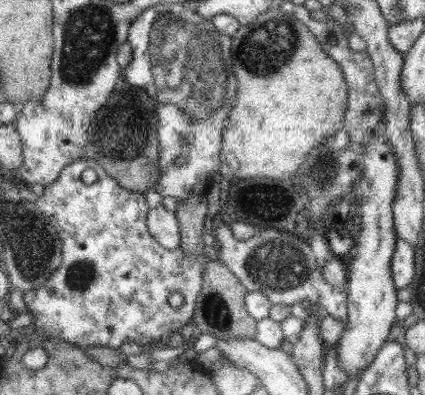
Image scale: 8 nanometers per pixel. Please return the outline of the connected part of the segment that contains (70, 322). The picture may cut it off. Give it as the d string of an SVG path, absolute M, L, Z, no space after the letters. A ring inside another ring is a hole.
M76 159L64 167L58 179L45 186L44 195L38 197L35 206L59 232L62 263L41 287L24 293L26 308L33 314L33 332L45 332L49 338L66 341L81 349L90 346L120 348L127 342L157 346L164 334L182 331L191 325L204 284L207 258L204 254L184 252L181 246L168 250L152 238L146 222L150 209L144 194L120 187L118 181L106 174L95 161ZM87 168L98 175L90 186L80 179ZM174 292L184 297L181 308L174 309L168 304L168 296Z

